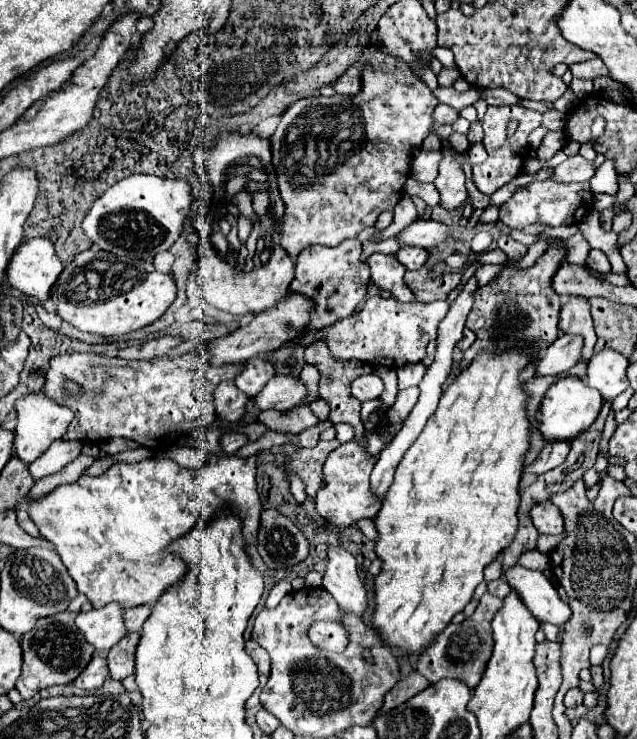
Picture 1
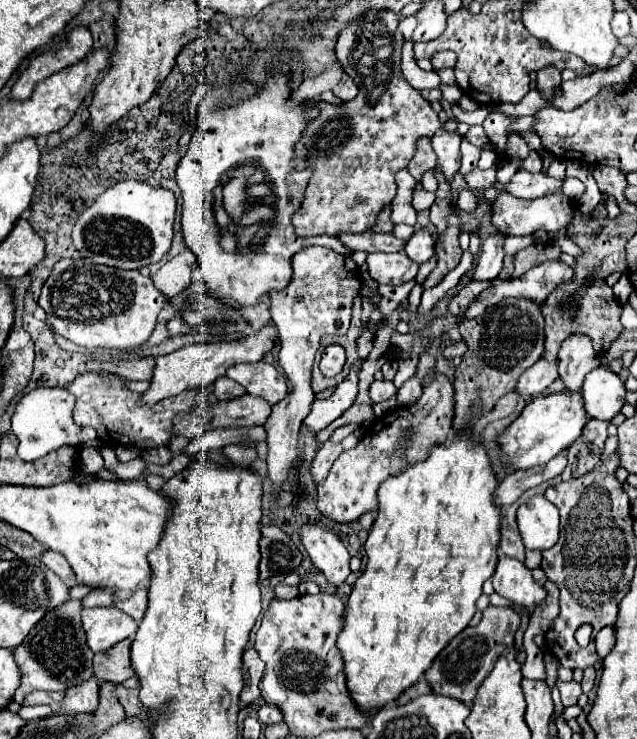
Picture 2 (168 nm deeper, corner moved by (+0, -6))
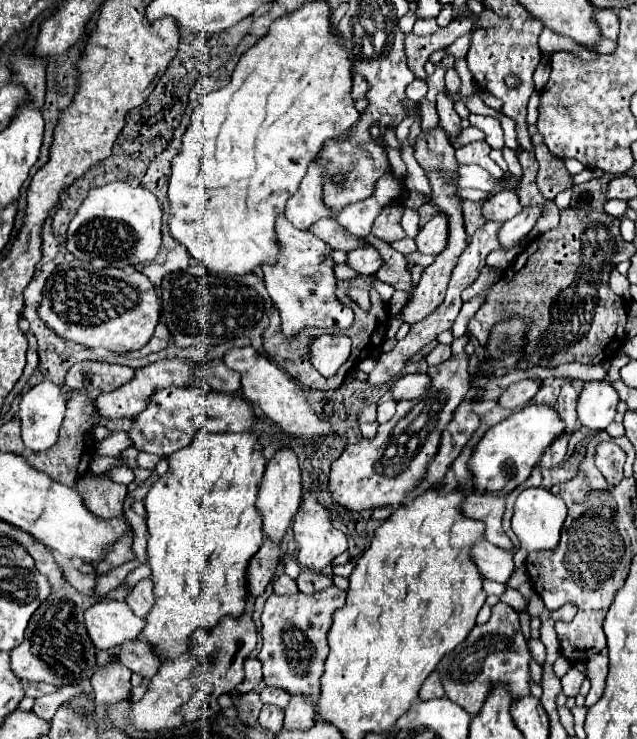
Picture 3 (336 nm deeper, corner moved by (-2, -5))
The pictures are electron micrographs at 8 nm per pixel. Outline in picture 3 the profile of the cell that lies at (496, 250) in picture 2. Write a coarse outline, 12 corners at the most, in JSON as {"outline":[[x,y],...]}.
{"outline":[[527,205],[499,231],[503,249],[515,247],[545,213],[543,205]]}

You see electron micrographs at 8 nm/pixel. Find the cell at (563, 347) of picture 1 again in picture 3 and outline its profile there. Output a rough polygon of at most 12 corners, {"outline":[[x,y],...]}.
{"outline":[[537,379],[513,383],[497,401],[507,409],[533,399],[541,383]]}

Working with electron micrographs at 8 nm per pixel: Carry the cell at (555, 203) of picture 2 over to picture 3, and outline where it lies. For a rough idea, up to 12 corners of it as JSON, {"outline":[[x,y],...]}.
{"outline":[[497,191],[483,201],[487,221],[507,221],[521,211],[513,191]]}

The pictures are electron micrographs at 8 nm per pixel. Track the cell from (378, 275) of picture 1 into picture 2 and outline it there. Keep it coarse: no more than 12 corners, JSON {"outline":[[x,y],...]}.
{"outline":[[405,252],[367,254],[377,284],[403,284],[419,266]]}

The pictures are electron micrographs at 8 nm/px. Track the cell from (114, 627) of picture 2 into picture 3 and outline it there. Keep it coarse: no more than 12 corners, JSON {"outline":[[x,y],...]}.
{"outline":[[103,599],[85,611],[97,649],[135,641],[145,621],[127,603]]}

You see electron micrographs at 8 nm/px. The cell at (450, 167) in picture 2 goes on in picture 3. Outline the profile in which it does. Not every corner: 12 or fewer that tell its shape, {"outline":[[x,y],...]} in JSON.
{"outline":[[449,91],[437,95],[439,125],[453,137],[461,131],[461,117]]}

